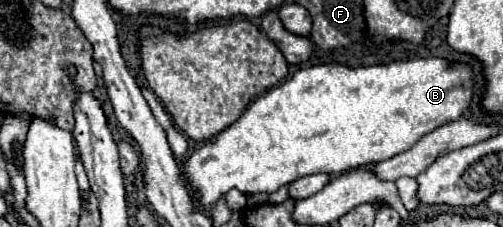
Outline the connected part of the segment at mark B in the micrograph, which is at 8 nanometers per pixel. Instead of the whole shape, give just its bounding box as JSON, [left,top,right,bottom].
[181,58,473,210]

